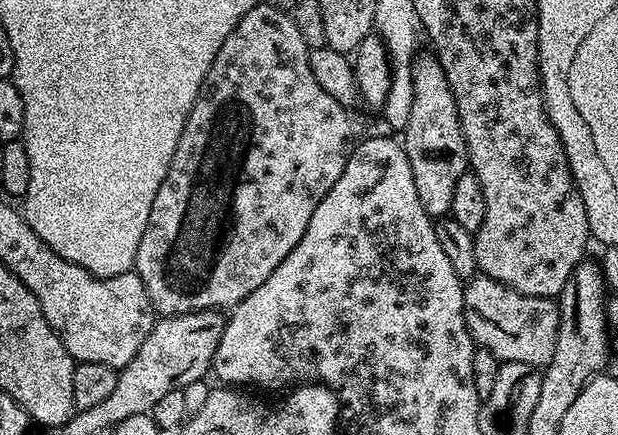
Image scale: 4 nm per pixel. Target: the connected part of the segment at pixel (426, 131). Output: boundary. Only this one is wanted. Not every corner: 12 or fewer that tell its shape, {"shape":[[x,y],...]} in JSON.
{"shape":[[431,51],[412,61],[402,129],[422,210],[452,211],[470,168],[458,106]]}

